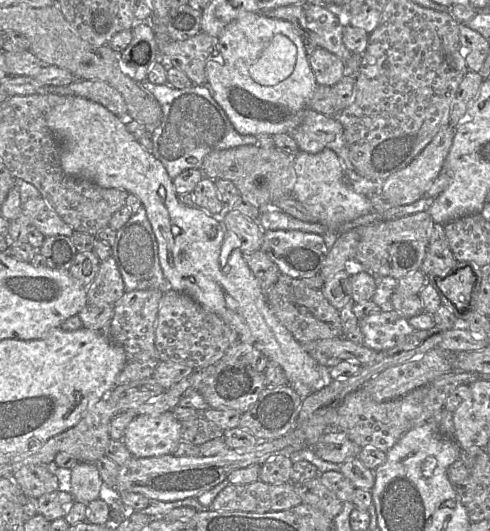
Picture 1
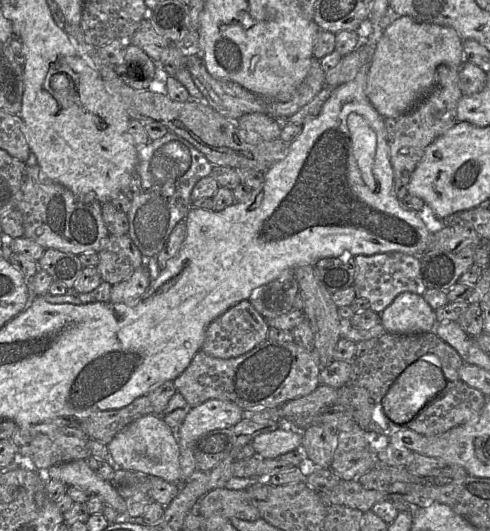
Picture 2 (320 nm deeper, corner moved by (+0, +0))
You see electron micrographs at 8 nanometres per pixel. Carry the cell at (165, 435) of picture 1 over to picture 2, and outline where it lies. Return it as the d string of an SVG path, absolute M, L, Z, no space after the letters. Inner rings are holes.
M218 399L189 408L177 434L183 482L196 471L194 447L198 439L216 429L232 428L243 419L243 412L234 402Z

